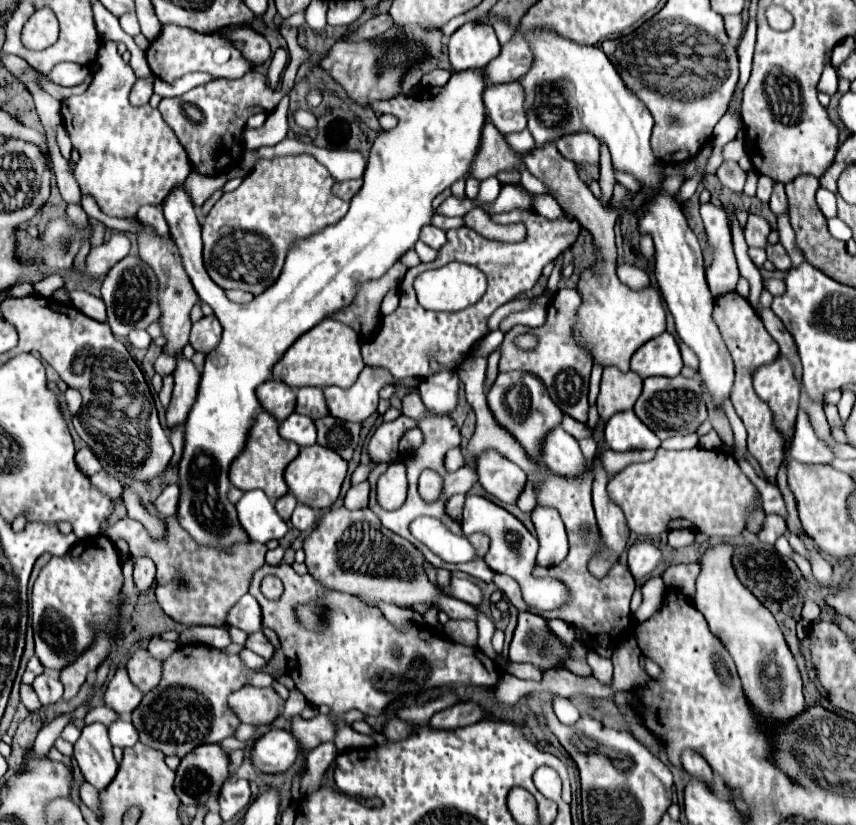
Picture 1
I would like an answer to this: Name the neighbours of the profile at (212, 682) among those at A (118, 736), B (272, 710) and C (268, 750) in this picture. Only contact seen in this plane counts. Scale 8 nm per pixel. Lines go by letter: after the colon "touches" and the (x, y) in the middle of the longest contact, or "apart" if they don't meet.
A: touches (135, 728)
B: touches (230, 707)
C: apart

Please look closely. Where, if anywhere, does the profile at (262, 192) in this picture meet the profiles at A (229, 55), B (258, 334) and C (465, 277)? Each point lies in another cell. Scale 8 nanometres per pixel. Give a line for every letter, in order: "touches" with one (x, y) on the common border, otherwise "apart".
A: apart
B: touches (298, 242)
C: apart

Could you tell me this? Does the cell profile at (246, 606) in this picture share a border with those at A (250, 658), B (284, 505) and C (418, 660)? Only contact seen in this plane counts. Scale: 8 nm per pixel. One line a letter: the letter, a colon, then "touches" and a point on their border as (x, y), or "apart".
A: apart
B: apart
C: touches (259, 607)

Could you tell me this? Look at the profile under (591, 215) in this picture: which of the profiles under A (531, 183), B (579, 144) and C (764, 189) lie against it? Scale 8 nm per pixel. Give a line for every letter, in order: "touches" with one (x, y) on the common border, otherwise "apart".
A: touches (537, 178)
B: touches (565, 157)
C: apart

